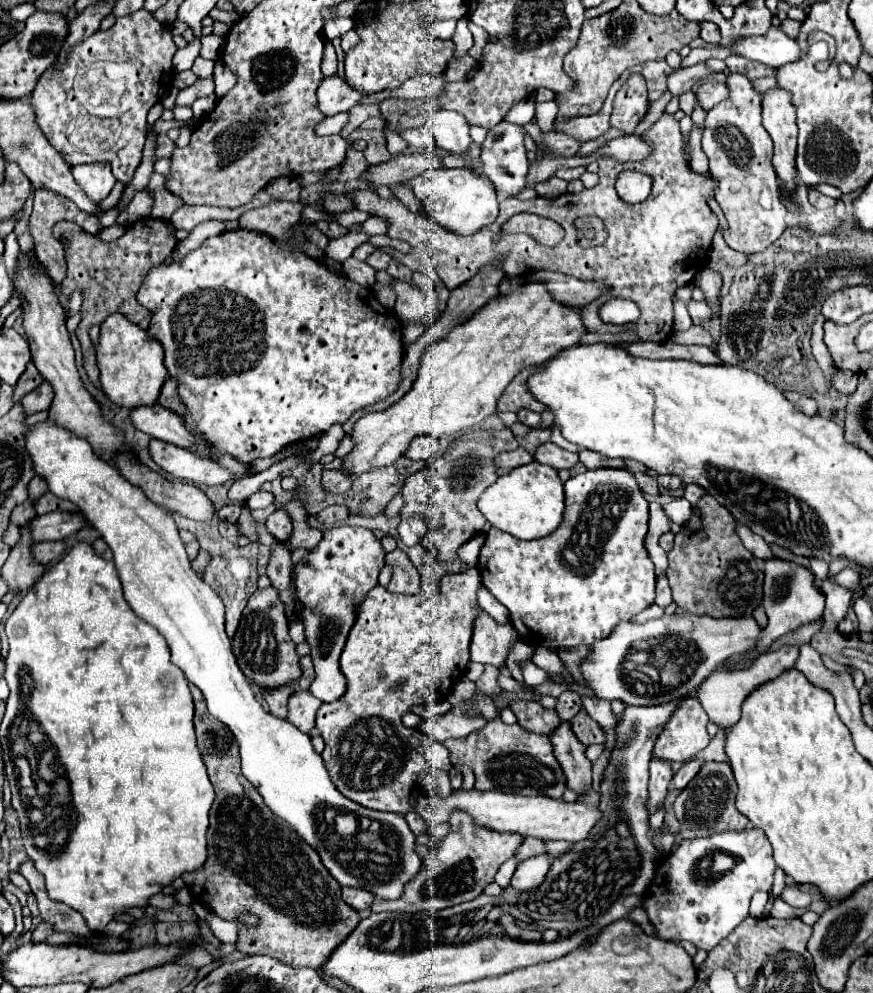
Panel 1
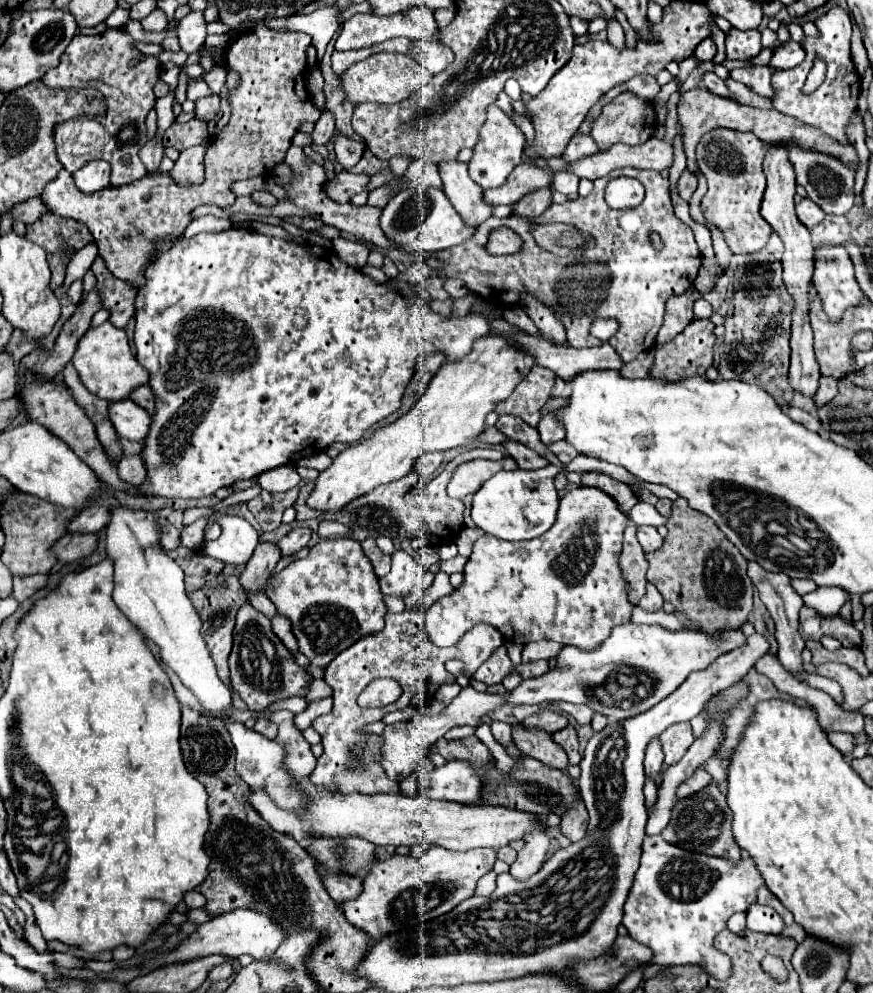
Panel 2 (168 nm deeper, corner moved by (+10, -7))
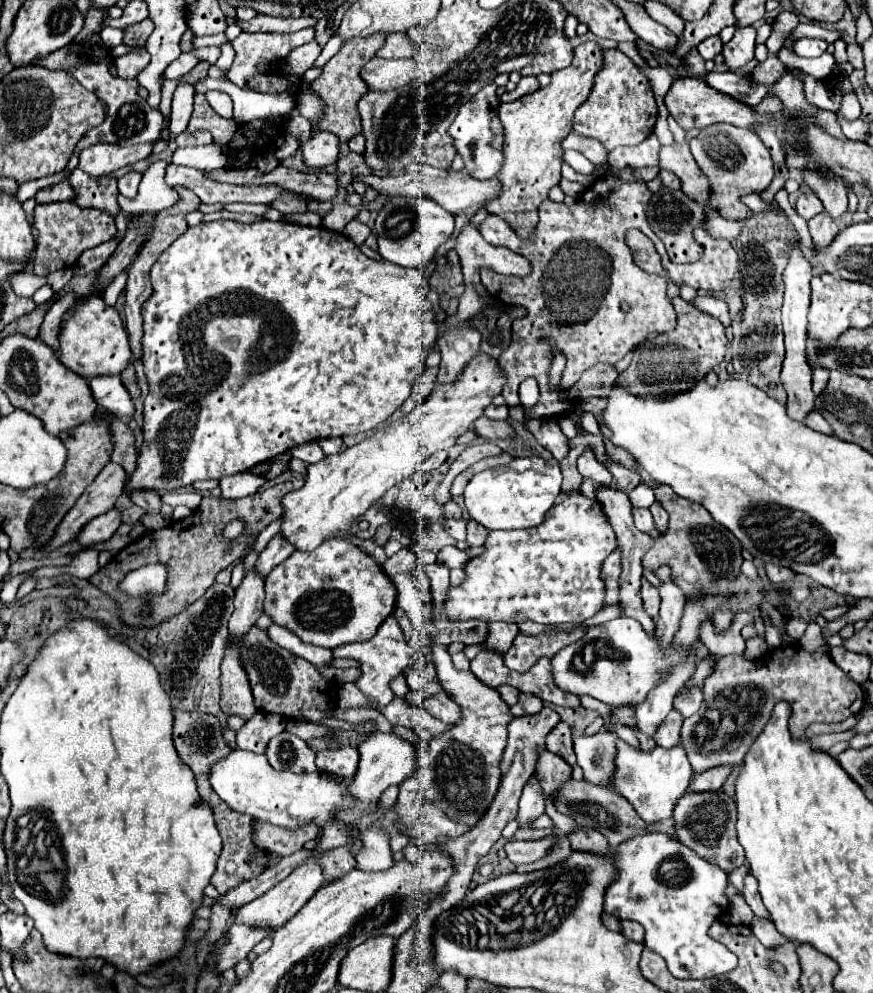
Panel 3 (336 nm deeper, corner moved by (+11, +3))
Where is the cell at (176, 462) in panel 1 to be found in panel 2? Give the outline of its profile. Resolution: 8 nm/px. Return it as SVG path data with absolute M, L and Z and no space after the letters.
M134 455L134 457L124 457L118 463L118 477L122 481L126 481L128 485L140 485L146 479L146 469L142 465L142 457Z

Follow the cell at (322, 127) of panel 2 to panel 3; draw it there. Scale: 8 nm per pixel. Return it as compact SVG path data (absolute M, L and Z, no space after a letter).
M317 131L311 135L311 139L301 147L303 151L303 159L309 167L313 169L321 169L329 163L335 163L337 161L337 149L339 145L339 139L337 135L329 133L329 131Z

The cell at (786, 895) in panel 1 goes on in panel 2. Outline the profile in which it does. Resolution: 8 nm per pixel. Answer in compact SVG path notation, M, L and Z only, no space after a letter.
M762 885L762 889L758 889L758 897L756 897L756 903L760 903L760 905L768 905L768 907L772 907L782 919L784 919L784 925L788 927L788 925L792 925L794 923L794 919L792 919L792 915L790 915L790 911L788 909L784 909L782 907L782 903L766 889L766 885Z

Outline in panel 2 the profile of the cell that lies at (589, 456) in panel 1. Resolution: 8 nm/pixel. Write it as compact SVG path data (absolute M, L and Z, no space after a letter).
M584 473L582 475L582 485L602 489L610 497L614 497L614 501L618 503L618 509L622 509L622 513L630 513L630 509L638 503L638 497L632 493L632 489L626 483L620 483L612 477L608 477L608 475Z

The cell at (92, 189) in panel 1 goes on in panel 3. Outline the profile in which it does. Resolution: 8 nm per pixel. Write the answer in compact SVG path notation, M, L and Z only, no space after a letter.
M155 141L139 143L139 145L131 145L131 147L117 147L117 145L103 145L103 143L93 145L93 147L87 147L85 151L79 153L79 169L85 171L89 177L103 177L103 175L109 175L121 167L127 167L127 165L133 165L137 161L147 159L153 153L153 145L155 145Z

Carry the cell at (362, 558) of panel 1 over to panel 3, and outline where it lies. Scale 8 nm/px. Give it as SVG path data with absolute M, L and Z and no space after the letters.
M327 539L313 551L295 551L267 575L265 593L263 607L265 613L273 617L273 623L287 627L305 643L325 649L371 639L383 619L395 611L395 587L389 583L387 573L375 563L371 555L363 553L345 539Z

